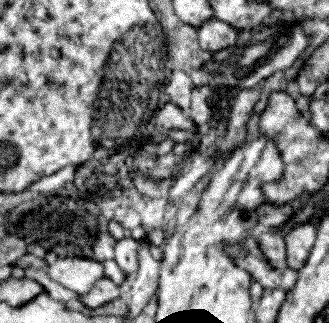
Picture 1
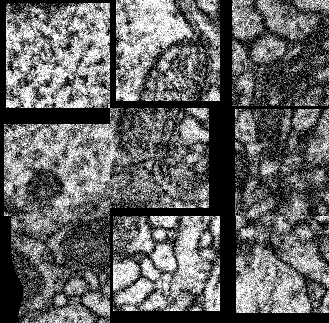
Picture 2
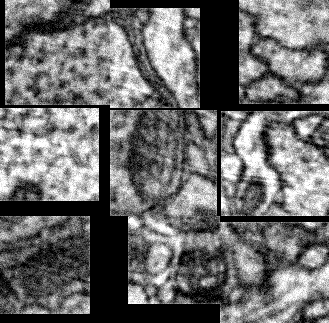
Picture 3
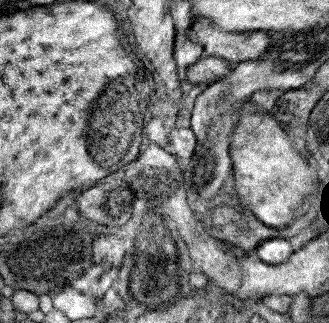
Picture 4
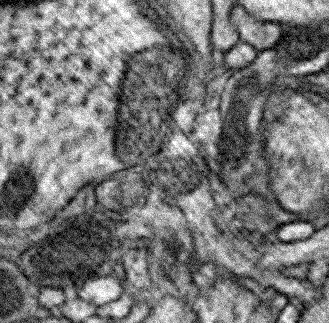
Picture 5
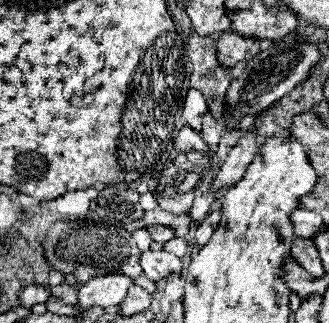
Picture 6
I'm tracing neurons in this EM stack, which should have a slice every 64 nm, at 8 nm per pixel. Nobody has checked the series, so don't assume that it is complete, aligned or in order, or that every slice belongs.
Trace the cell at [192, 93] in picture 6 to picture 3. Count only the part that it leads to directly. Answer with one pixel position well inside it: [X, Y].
[197, 159]

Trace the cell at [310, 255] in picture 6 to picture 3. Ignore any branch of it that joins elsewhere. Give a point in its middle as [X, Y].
[317, 309]

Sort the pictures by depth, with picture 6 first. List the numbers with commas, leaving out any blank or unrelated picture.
6, 1, 2, 5, 4, 3

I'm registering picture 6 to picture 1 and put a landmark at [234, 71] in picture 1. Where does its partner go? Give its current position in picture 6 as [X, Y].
[247, 92]

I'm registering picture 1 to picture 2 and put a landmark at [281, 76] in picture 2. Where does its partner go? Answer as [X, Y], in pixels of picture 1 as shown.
[228, 65]

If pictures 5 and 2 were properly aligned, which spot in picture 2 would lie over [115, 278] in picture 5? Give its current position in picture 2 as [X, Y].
[130, 264]

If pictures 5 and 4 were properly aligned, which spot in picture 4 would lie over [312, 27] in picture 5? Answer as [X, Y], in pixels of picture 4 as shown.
[311, 35]

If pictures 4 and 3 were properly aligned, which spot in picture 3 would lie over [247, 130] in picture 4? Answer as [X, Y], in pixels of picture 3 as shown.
[291, 151]

